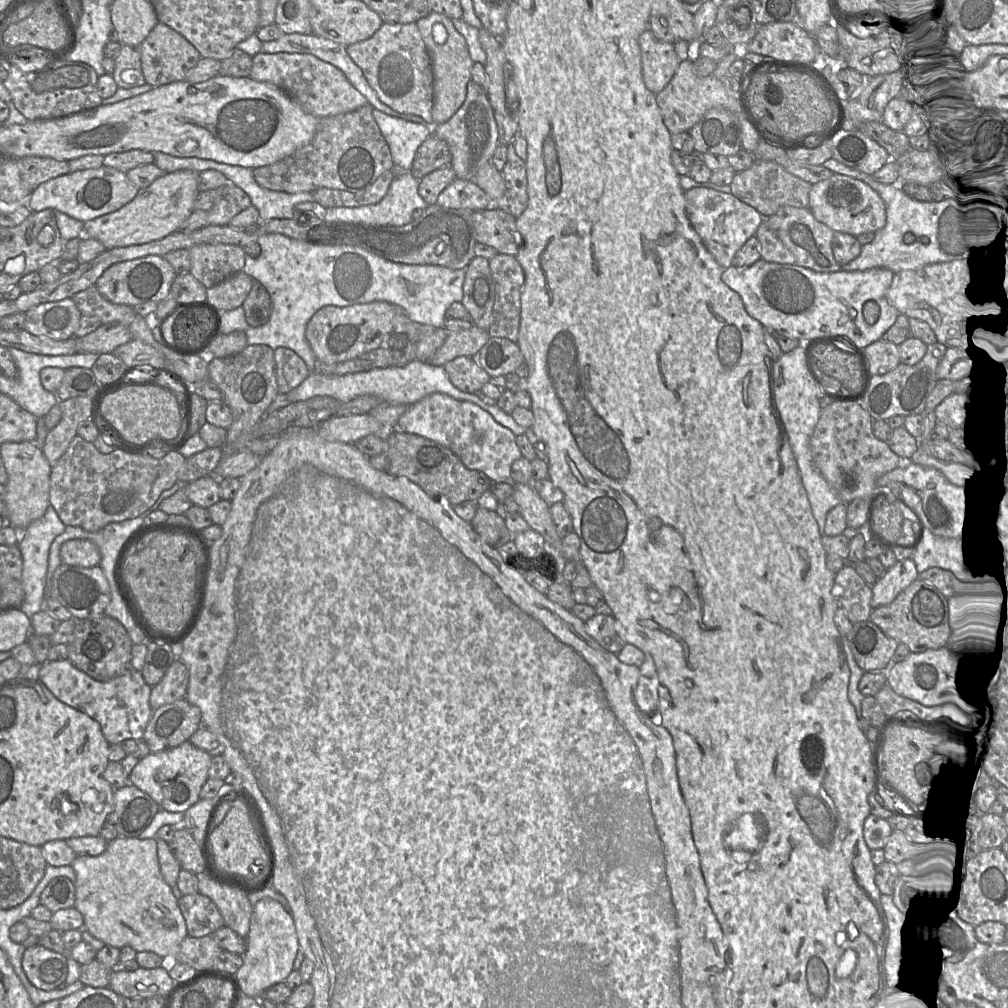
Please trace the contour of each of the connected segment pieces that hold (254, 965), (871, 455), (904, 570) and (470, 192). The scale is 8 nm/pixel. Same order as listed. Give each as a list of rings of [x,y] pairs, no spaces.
[[[263,898],[254,906],[250,929],[243,953],[243,964],[236,974],[239,992],[246,996],[261,996],[271,986],[284,982],[293,970],[293,963],[300,948],[292,916],[276,900]]]
[[[834,399],[822,409],[810,438],[815,468],[846,504],[856,498],[872,498],[879,492],[878,479],[904,463],[887,442],[875,437],[873,421],[860,402]]]
[[[912,558],[897,561],[885,575],[872,585],[873,608],[891,603],[906,587],[919,578]]]
[[[456,178],[439,194],[436,205],[477,211],[491,207],[494,202],[473,180]]]

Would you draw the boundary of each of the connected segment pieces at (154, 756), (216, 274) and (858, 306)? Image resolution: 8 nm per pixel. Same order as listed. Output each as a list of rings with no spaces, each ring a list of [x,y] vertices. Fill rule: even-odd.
[[[190,741],[159,752],[151,752],[140,759],[129,775],[130,783],[153,798],[160,809],[170,812],[187,811],[200,800],[200,792],[209,779],[212,757]]]
[[[202,244],[188,249],[191,259],[190,273],[206,288],[243,271],[244,248],[227,244]]]
[[[760,259],[749,267],[729,266],[721,279],[738,293],[746,312],[758,320],[765,331],[775,330],[801,344],[818,339],[841,339],[853,345],[858,353],[863,353],[865,347],[882,338],[900,315],[886,298],[894,274],[886,268],[816,272],[796,264]],[[867,301],[875,301],[880,307],[880,316],[874,325],[866,323],[864,319],[863,306]]]

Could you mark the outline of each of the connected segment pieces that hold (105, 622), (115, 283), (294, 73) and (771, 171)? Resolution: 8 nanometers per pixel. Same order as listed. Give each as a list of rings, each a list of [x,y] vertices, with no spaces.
[[[102,614],[97,618],[76,620],[74,638],[67,645],[67,655],[75,668],[95,680],[104,682],[131,668],[132,645],[125,627],[118,620]]]
[[[149,255],[113,264],[98,278],[95,286],[109,302],[134,307],[149,301],[159,303],[168,298],[176,276],[175,270],[164,256]]]
[[[259,52],[253,57],[249,77],[279,87],[317,118],[351,112],[369,103],[340,69],[312,54]]]
[[[755,160],[753,165],[742,172],[736,172],[730,184],[732,194],[740,201],[756,209],[764,219],[774,215],[784,206],[809,208],[809,194],[813,184],[791,174],[781,165],[767,160]]]

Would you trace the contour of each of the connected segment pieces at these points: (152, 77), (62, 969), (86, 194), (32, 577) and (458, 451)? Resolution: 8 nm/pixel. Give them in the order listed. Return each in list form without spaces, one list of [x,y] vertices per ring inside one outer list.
[[[158,22],[140,45],[141,68],[146,83],[152,87],[185,80],[201,58],[198,50],[181,34]]]
[[[41,945],[28,947],[22,956],[22,968],[28,980],[38,989],[51,991],[67,977],[67,959]]]
[[[102,166],[61,175],[40,184],[27,199],[32,212],[52,209],[86,222],[122,208],[137,195],[139,188],[129,181],[126,174],[112,167]]]
[[[49,505],[45,514],[30,523],[24,530],[19,531],[18,548],[22,555],[21,584],[24,591],[24,600],[20,610],[30,619],[44,608],[44,586],[48,568],[49,549],[53,540],[65,530],[66,526],[58,517],[54,508]]]
[[[444,393],[429,394],[408,405],[397,421],[397,428],[447,447],[467,468],[483,472],[492,482],[509,482],[513,462],[522,457],[516,435],[509,428],[475,403],[457,400]]]

